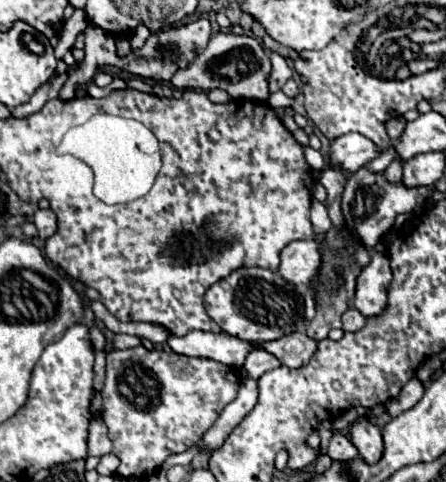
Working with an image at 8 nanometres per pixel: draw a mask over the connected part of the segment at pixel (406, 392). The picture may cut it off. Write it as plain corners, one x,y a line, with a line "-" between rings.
414,375
414,377
402,387
400,395
394,397
394,399
390,399
390,407
388,407
390,415
394,417
394,415
400,415
402,411
408,411
410,407
414,407
414,405
422,399
422,395
424,395
424,385
422,385
422,381

